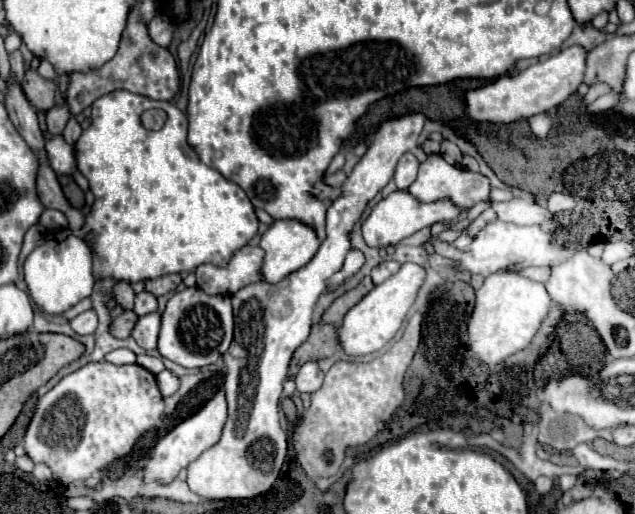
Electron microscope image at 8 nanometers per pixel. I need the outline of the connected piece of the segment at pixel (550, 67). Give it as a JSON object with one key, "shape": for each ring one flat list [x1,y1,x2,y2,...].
{"shape":[[570,46,560,50,546,60,540,60,518,74,504,74,496,80,480,86,476,90,468,90,466,94,466,116,474,122,492,122,492,124,510,124,520,118,530,118,540,112,548,112,550,108,562,104,576,88,582,84,584,76,584,58,586,50,580,46]]}

